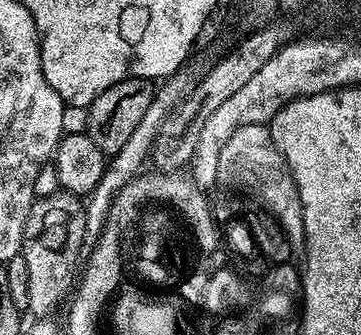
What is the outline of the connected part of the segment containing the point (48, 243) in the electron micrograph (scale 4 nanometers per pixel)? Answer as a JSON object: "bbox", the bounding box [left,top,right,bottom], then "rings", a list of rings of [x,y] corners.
{"bbox":[19,191,85,318],"rings":[[[64,191],[38,197],[29,208],[19,255],[27,259],[28,312],[34,318],[52,318],[52,313],[66,304],[74,288],[75,274],[83,257],[85,208],[78,194]]]}

